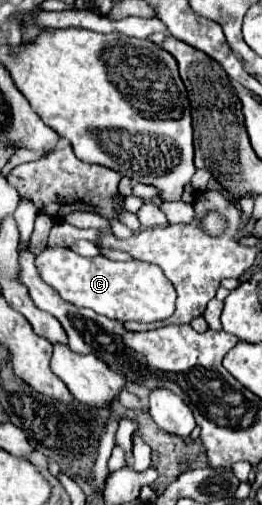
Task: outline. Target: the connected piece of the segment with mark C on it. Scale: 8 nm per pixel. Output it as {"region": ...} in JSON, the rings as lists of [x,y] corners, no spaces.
{"region":[[[47,246],[41,254],[37,254],[35,262],[41,278],[51,288],[55,288],[61,294],[61,298],[75,306],[91,308],[97,314],[115,318],[119,322],[159,322],[167,320],[175,310],[173,284],[155,264],[139,260],[113,262],[103,256],[83,258],[75,254],[71,248],[61,246]]]}

